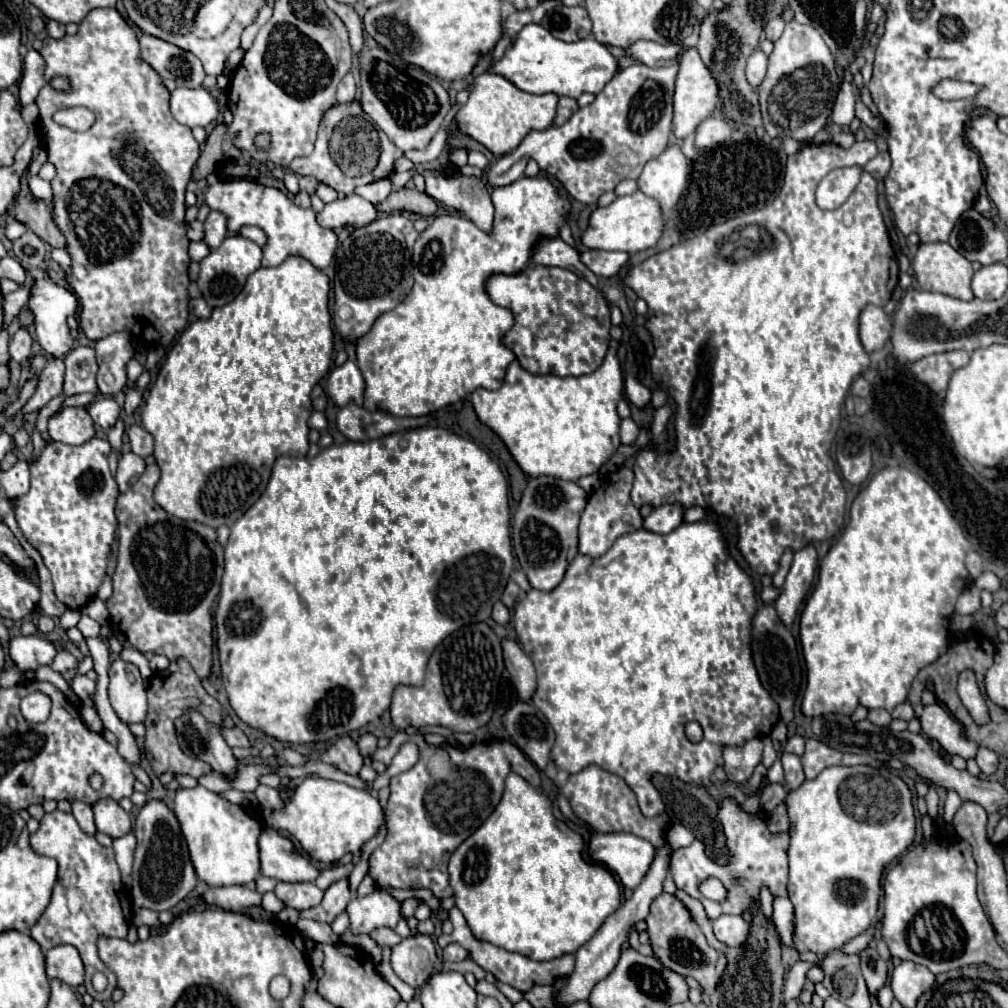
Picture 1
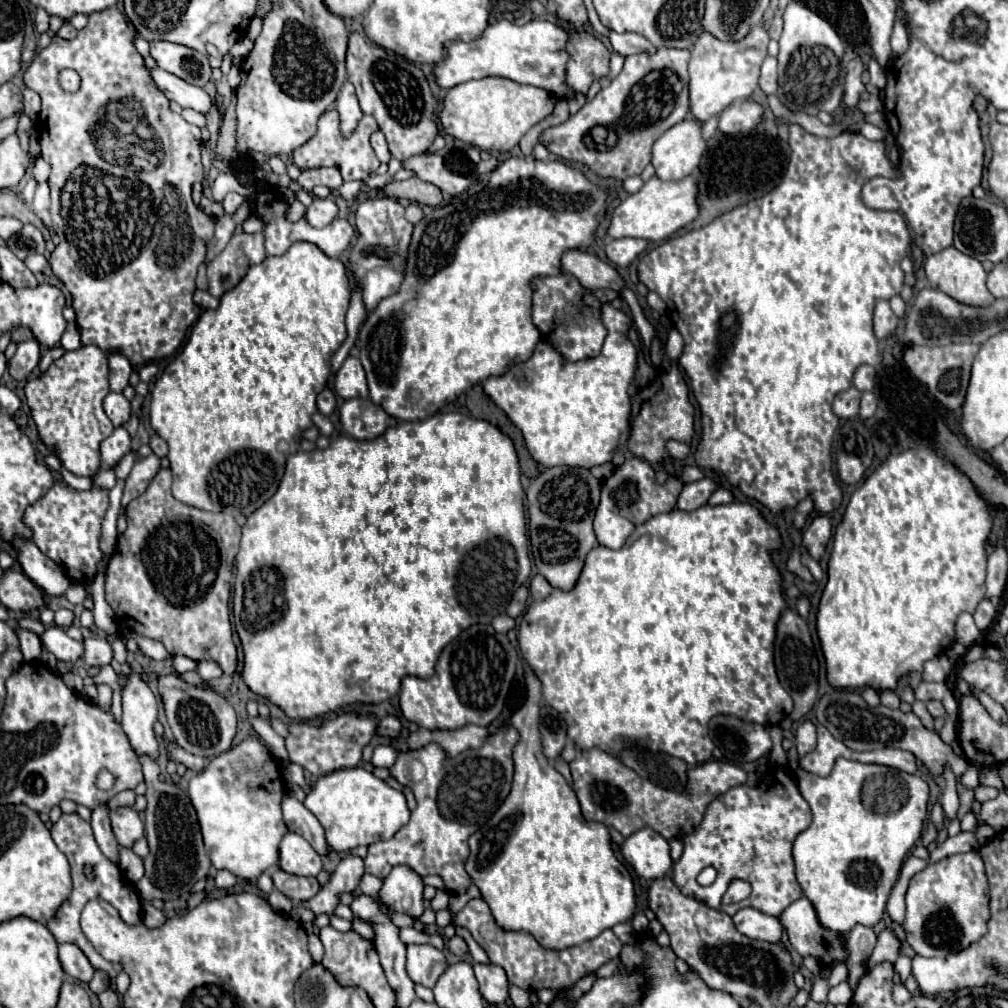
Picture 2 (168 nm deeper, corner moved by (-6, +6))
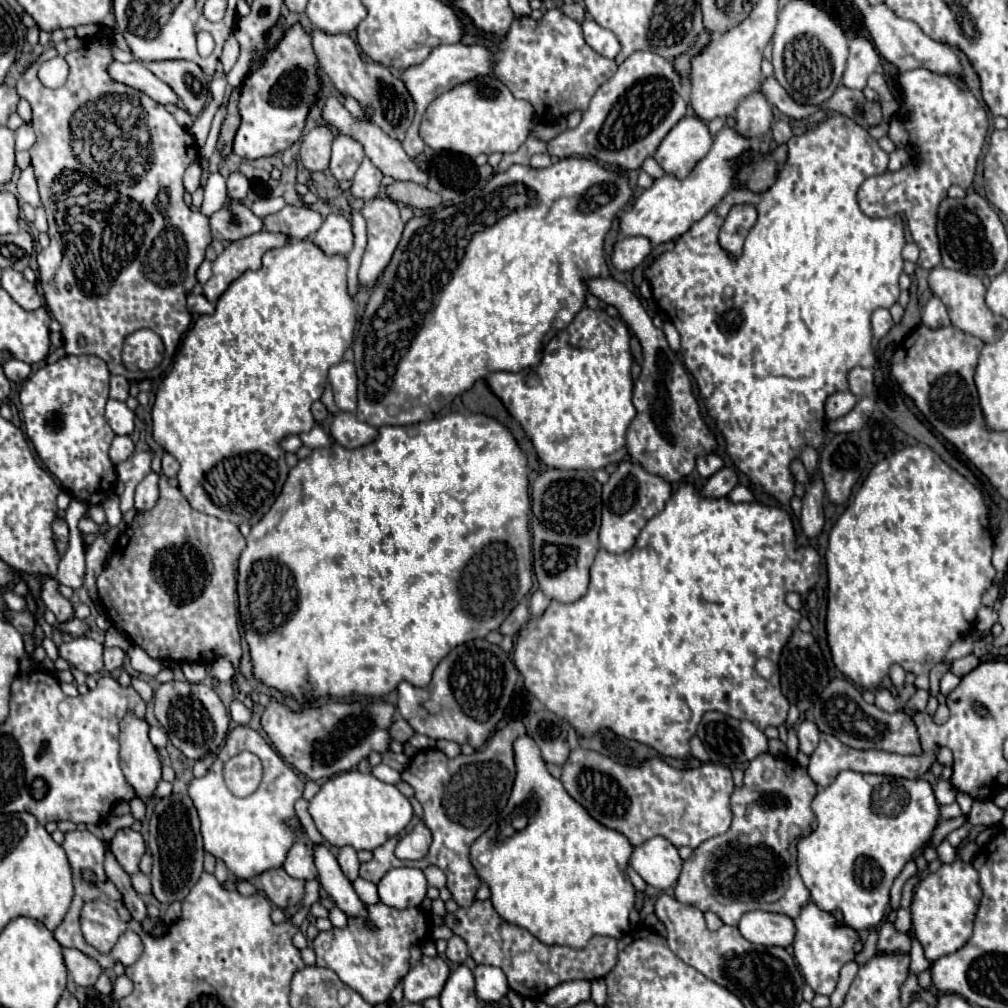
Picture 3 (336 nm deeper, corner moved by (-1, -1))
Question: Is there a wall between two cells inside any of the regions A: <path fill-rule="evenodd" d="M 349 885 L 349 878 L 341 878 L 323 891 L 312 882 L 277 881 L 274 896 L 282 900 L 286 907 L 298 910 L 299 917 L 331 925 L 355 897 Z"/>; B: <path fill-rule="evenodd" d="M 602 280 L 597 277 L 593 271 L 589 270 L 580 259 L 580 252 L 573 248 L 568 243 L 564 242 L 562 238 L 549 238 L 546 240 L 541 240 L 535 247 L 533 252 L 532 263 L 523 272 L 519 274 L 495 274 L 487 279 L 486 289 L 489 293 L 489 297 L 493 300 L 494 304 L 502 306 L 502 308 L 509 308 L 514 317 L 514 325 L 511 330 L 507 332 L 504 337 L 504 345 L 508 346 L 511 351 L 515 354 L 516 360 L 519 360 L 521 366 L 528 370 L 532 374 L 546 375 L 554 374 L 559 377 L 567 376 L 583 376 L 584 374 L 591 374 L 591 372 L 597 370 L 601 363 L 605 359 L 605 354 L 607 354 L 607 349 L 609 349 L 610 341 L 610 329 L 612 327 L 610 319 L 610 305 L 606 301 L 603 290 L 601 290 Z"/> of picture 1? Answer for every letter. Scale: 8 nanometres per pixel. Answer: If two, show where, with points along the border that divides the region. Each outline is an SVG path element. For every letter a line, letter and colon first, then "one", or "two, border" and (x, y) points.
A: two, border (324, 891), (318, 903), (299, 911)
B: two, border (532, 263), (570, 269), (600, 289)

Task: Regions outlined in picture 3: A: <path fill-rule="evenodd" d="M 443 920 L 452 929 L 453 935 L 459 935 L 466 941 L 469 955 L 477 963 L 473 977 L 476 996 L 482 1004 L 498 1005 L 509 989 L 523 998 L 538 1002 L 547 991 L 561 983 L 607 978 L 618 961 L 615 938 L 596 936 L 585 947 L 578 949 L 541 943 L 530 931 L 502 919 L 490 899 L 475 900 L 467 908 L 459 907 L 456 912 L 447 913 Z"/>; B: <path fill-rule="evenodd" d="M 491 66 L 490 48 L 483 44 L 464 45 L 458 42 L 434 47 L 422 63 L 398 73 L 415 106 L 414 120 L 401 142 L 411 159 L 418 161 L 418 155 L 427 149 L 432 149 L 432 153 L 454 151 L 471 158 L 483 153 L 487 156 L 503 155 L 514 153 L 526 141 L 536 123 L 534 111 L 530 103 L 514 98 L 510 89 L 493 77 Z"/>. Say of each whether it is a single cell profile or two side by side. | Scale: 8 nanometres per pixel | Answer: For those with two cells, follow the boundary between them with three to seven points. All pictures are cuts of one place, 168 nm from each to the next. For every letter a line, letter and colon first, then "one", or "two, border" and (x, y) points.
A: two, border (477, 964), (497, 966), (505, 974), (509, 988)
B: two, border (492, 75), (478, 75), (460, 82), (439, 94), (425, 108), (418, 133), (426, 149)

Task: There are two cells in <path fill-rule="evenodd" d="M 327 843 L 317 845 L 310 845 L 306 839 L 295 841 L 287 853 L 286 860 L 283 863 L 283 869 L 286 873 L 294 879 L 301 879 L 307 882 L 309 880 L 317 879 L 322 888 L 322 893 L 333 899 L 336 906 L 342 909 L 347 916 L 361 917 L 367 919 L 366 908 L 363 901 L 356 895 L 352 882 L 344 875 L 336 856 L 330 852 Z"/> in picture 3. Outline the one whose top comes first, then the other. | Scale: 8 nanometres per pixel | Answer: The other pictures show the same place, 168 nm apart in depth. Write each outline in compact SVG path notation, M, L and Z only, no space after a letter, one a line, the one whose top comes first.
M306 839L295 841L287 853L283 869L290 877L304 882L317 879L319 874L314 860L313 846Z
M326 844L312 845L319 874L317 880L321 885L322 893L331 897L335 905L347 916L367 919L365 904L356 895L352 882L344 875L336 856L330 852Z

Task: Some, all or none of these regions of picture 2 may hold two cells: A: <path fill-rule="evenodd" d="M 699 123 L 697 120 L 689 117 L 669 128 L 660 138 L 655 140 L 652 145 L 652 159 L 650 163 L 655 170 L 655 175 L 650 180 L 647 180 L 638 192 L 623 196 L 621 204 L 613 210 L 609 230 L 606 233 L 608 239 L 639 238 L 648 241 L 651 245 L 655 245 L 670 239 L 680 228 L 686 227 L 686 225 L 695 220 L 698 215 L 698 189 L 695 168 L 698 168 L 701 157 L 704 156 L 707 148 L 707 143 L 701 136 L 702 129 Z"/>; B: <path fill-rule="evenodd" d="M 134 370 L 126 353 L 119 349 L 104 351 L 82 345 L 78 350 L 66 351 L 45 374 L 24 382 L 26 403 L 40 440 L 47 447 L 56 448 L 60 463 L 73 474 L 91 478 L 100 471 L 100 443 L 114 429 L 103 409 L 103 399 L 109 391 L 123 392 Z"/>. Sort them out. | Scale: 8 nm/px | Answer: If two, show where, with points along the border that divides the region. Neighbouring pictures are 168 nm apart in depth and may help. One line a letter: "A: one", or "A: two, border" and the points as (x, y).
A: two, border (654, 175), (670, 181), (678, 181), (688, 175), (694, 175)
B: two, border (106, 351), (105, 355), (109, 364), (107, 383), (110, 390)

